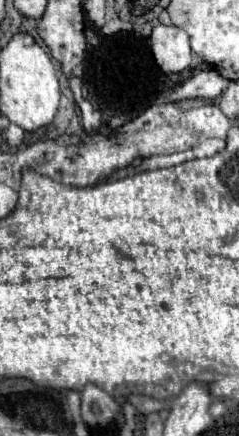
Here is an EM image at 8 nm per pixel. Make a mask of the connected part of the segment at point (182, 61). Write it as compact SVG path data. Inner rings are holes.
M157 25L149 37L149 47L155 63L163 73L181 73L191 67L189 37L175 25Z

